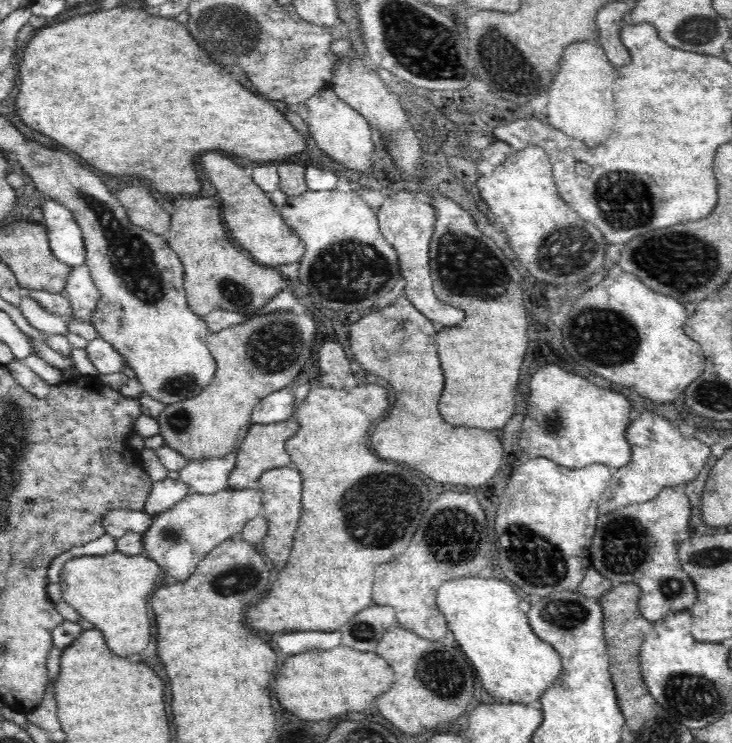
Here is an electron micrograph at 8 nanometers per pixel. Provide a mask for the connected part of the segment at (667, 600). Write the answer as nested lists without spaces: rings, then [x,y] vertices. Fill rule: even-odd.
[[[682,487],[662,489],[656,498],[599,515],[590,546],[590,560],[604,578],[615,587],[634,583],[641,588],[638,608],[650,622],[659,621],[676,611],[689,610],[697,602],[697,590],[692,579],[682,570],[679,559],[678,533],[687,530],[690,501]]]

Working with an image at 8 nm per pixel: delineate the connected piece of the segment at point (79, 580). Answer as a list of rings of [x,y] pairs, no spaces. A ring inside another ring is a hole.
[[[114,551],[104,556],[79,556],[67,560],[60,571],[60,599],[100,630],[107,647],[116,656],[140,654],[148,648],[148,602],[161,576],[161,568],[144,554],[126,556]]]

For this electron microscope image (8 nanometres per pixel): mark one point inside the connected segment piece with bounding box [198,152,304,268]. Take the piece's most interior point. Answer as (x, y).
(251, 219)

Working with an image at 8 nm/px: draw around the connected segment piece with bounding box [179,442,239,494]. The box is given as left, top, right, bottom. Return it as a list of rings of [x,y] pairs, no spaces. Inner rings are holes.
[[[236,444],[236,448],[230,452],[231,454],[229,456],[226,456],[224,459],[214,459],[214,460],[194,460],[194,462],[188,462],[182,470],[179,472],[179,479],[190,489],[191,492],[193,493],[198,493],[198,494],[214,494],[215,492],[218,492],[219,490],[224,490],[228,489],[229,486],[229,478],[230,475],[232,474],[232,471],[234,470],[234,467],[236,466],[236,453],[235,450],[237,449],[237,446],[239,445]]]

